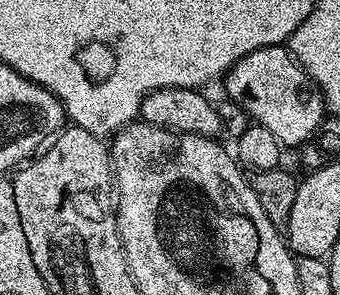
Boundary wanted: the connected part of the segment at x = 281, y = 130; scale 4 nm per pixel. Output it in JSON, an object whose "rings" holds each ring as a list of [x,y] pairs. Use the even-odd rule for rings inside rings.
{"rings":[[[287,45],[258,48],[242,56],[224,75],[222,85],[226,98],[236,102],[255,125],[274,132],[281,147],[303,147],[311,143],[324,124],[324,97],[320,95],[316,83],[308,77],[303,66],[292,57]]]}

